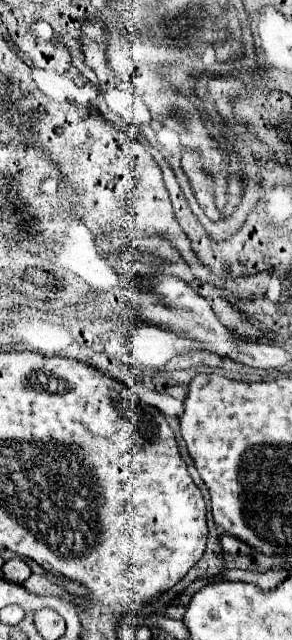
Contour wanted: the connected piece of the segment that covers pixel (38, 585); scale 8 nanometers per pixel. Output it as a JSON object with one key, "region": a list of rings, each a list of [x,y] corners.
{"region":[[[33,573],[21,585],[30,593],[36,593],[36,595],[52,595],[52,597],[68,599],[68,593],[65,589],[52,584],[45,576],[40,574]]]}

